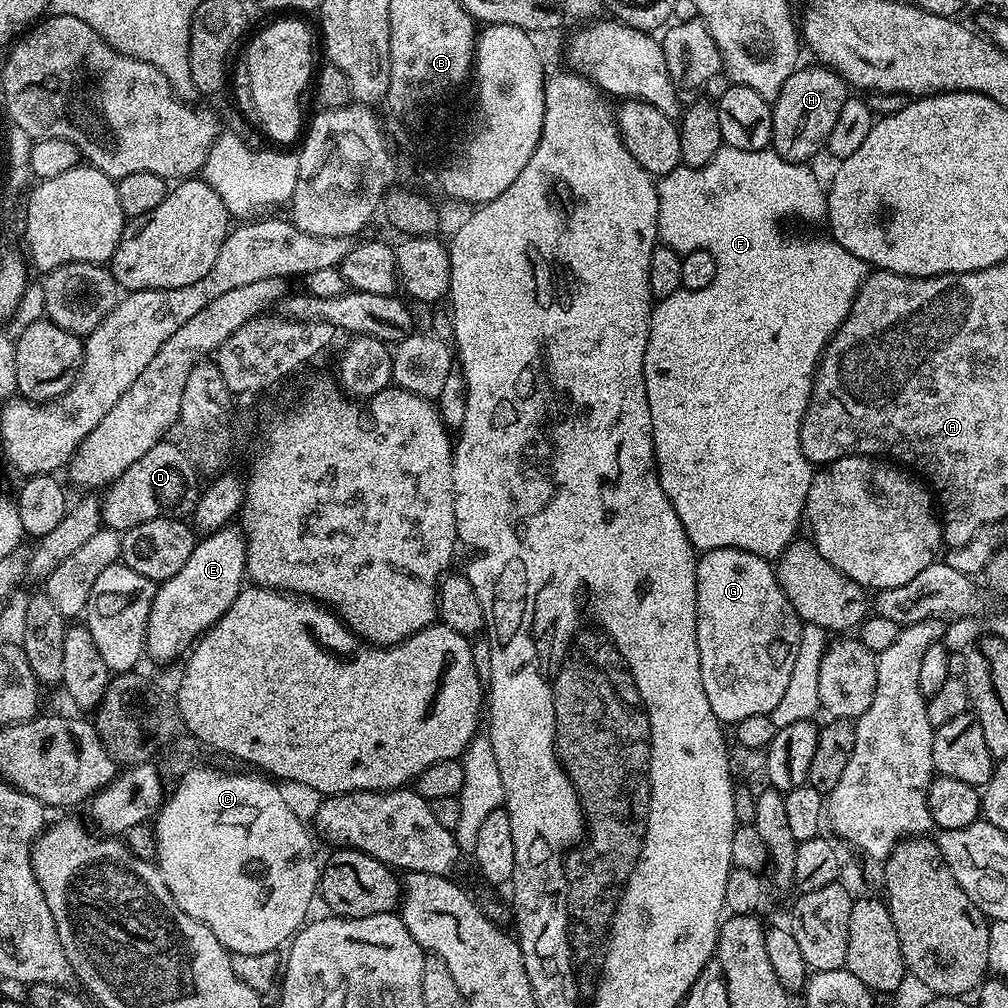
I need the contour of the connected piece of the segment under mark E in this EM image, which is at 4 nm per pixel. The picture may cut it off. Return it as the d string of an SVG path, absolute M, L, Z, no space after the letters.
M229 526L197 539L194 554L190 554L186 566L157 587L144 643L147 659L160 664L176 660L180 655L181 659L216 620L230 610L234 598L238 598L246 584L246 546L243 535L234 528Z

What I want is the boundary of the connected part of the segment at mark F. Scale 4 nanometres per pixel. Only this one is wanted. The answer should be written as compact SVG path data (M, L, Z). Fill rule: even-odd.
M727 146L720 147L716 154L711 158L710 162L706 162L701 168L681 166L675 168L670 174L659 177L656 185L656 193L658 194L658 240L659 243L670 246L675 252L681 254L685 252L693 252L694 250L706 250L710 254L714 254L716 264L718 265L718 274L714 274L714 282L710 282L710 286L706 286L702 290L690 290L689 288L681 288L679 292L670 294L670 298L659 301L652 309L652 317L650 318L650 330L648 331L648 341L646 342L646 354L644 355L644 381L646 382L646 398L650 406L650 418L652 419L652 449L656 455L656 477L660 479L662 490L666 494L668 501L674 506L674 510L678 514L678 518L682 522L682 526L686 530L686 534L690 538L693 548L701 553L710 550L718 550L719 548L737 548L738 550L746 550L753 552L765 558L778 558L788 549L788 545L797 539L798 532L796 527L800 524L800 518L805 515L807 506L807 494L810 493L812 477L814 475L814 465L810 463L802 454L802 444L800 442L800 424L804 421L804 415L808 409L810 402L810 394L812 393L812 381L816 379L816 367L820 364L820 357L824 355L824 347L827 346L829 338L838 330L838 326L842 326L842 322L850 314L850 306L854 302L854 298L858 294L858 290L862 286L862 282L868 277L870 265L862 258L858 258L854 254L850 254L850 250L846 250L839 242L831 238L825 240L788 240L785 244L779 244L776 241L775 228L779 226L780 219L783 216L793 216L796 220L820 220L823 221L828 215L828 198L826 195L825 185L820 185L820 180L811 172L807 163L796 163L794 161L783 160L778 153L768 148L763 148L757 152L750 150L738 150L737 148L729 148Z

